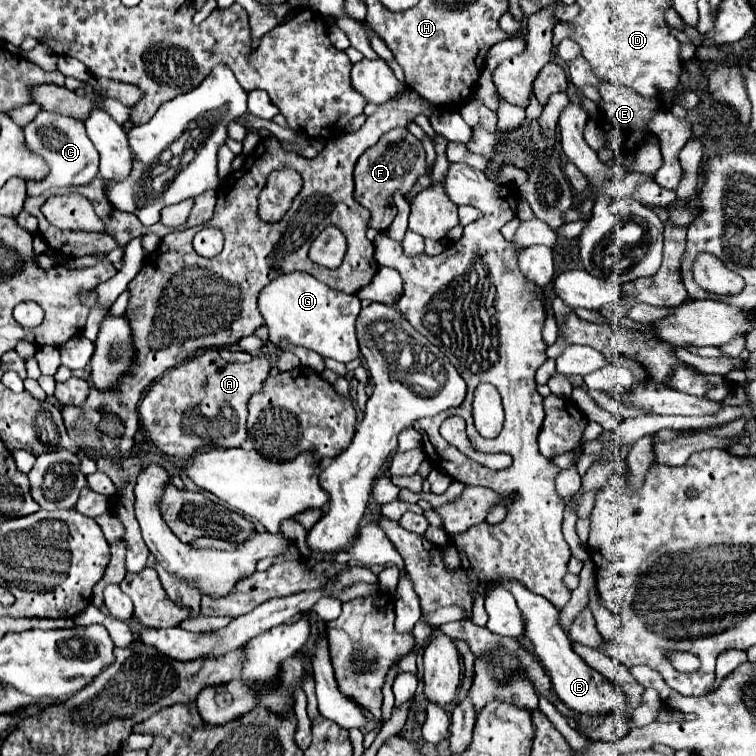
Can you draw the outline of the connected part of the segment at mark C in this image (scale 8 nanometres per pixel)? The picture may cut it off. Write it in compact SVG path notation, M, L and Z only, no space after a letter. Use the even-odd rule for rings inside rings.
M39 111L37 117L23 127L25 145L31 153L43 157L49 167L49 173L43 181L27 181L27 196L40 196L51 187L73 187L73 185L87 185L99 173L99 153L91 139L85 133L85 123L75 121L73 117L65 117L59 113Z

